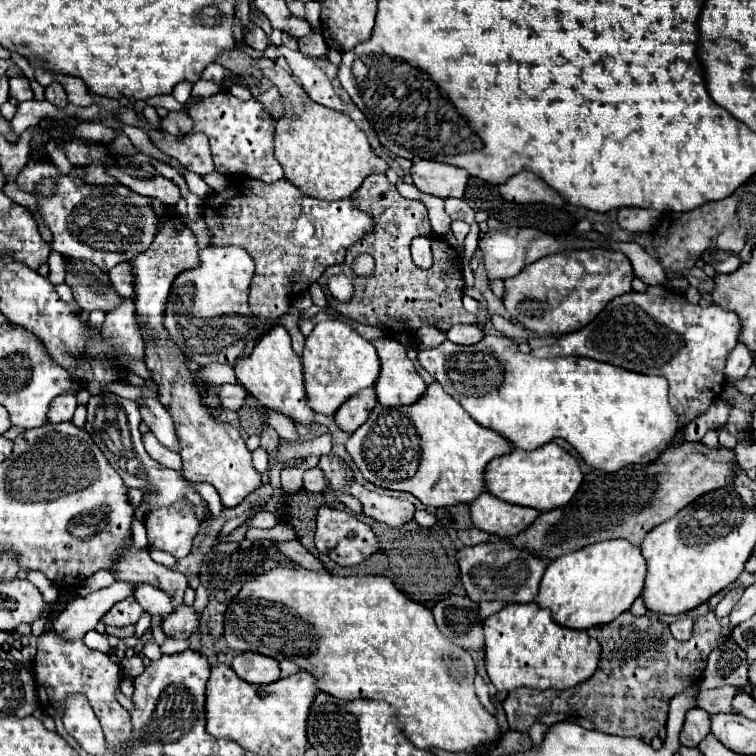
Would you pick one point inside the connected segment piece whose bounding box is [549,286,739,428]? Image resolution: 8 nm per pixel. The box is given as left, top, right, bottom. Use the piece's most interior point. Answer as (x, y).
(657, 332)

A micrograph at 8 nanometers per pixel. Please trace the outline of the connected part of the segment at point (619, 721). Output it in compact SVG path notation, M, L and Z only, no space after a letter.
M625 612L609 624L589 628L587 634L599 640L603 648L599 668L591 680L569 690L517 688L509 692L503 708L511 730L527 732L541 712L565 712L591 720L597 730L605 730L605 734L635 736L649 744L667 722L671 698L701 680L705 660L719 644L731 638L731 626L727 616L719 620L709 612L695 620L689 642L679 642L657 614L633 616L631 612Z

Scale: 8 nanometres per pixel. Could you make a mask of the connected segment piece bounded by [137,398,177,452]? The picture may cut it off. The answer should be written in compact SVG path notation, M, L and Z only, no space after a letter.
M139 398L137 404L147 428L157 436L163 446L177 452L177 434L173 432L173 420L169 412L165 412L161 402L157 398Z

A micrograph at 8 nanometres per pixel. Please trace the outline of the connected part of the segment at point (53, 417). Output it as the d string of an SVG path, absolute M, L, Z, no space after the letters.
M63 394L63 396L57 396L53 402L51 402L51 408L47 412L47 422L51 424L59 424L59 422L69 422L75 414L75 408L77 408L77 400L75 400L75 394Z

